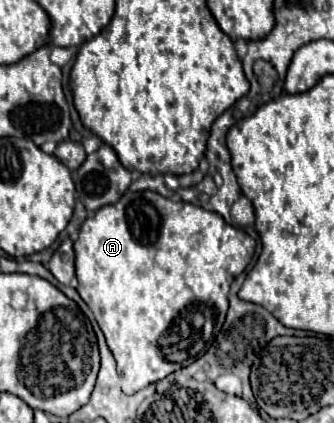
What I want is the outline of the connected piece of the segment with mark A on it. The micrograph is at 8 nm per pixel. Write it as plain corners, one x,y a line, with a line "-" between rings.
143,190
123,194
119,202
87,216
79,228
73,250
79,282
77,292
93,310
107,338
107,346
117,360
117,372
123,380
123,392
135,394
147,384
189,366
211,346
213,336
225,322
229,286
251,262
255,240
243,228
227,224
217,212

